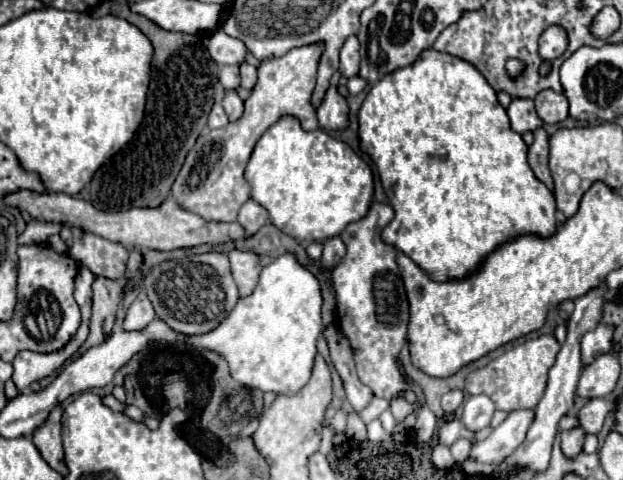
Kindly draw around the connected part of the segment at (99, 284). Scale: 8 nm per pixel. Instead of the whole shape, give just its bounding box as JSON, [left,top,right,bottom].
[80,249,142,355]

